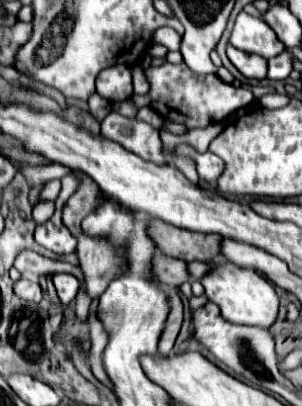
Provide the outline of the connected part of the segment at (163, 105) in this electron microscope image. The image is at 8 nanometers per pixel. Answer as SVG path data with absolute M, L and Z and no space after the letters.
M165 62L163 66L157 66L157 68L151 66L145 70L145 74L151 84L151 90L145 96L131 96L135 108L139 110L143 106L149 106L163 120L183 124L187 130L207 128L209 124L217 124L225 120L227 116L231 116L233 112L237 112L239 108L249 106L255 100L247 88L235 88L233 84L219 80L219 76L215 74L207 74L207 76L195 74L183 62L181 64Z

